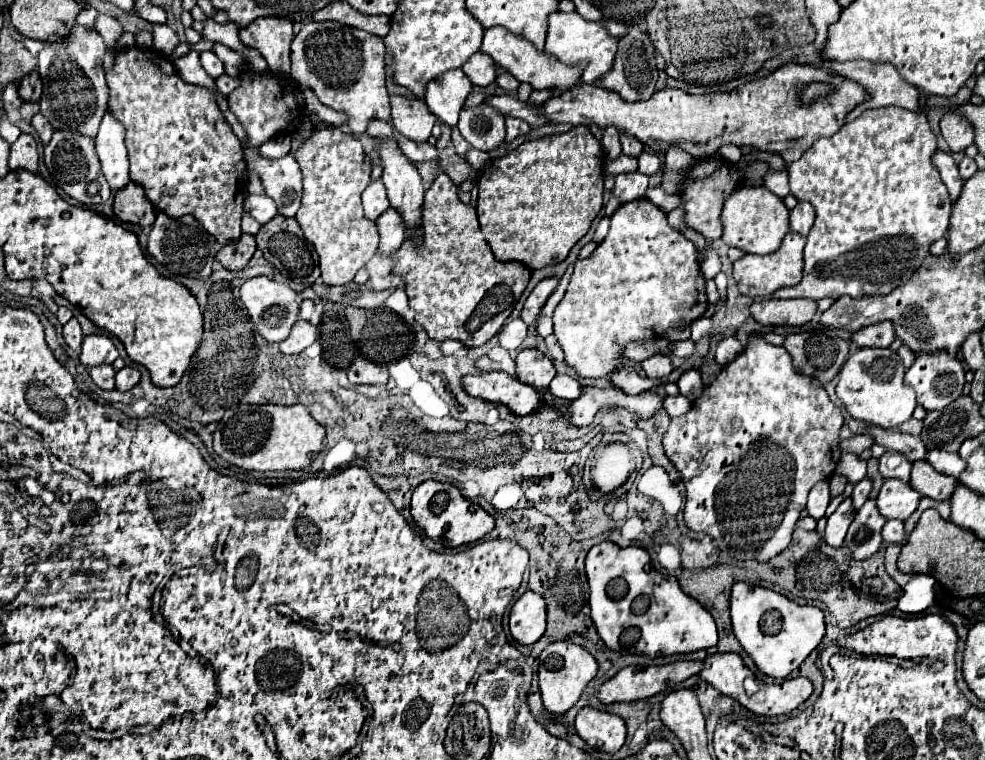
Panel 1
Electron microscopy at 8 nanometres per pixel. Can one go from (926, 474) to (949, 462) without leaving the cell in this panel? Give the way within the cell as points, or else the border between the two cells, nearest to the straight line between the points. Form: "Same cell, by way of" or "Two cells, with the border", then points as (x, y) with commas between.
Two cells, with the border (927, 460), (928, 463), (930, 463), (930, 465), (934, 467), (934, 469), (937, 469), (939, 472), (945, 473), (946, 475), (958, 479)

